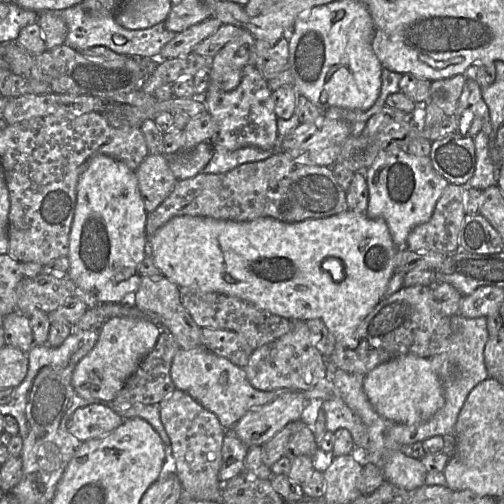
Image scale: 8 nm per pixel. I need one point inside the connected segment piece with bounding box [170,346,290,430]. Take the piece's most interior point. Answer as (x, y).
(220, 386)

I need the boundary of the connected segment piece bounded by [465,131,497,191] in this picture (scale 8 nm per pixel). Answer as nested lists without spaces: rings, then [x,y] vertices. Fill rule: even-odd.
[[[480,131],[473,139],[475,144],[475,170],[468,183],[465,184],[465,188],[472,187],[482,191],[495,186],[497,169],[490,157],[490,135]]]

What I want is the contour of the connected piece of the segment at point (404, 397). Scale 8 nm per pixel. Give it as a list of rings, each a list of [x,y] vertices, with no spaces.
[[[406,354],[395,357],[382,363],[364,376],[364,392],[375,411],[391,422],[413,425],[430,419],[445,403],[443,383],[432,369],[428,358],[414,354]]]

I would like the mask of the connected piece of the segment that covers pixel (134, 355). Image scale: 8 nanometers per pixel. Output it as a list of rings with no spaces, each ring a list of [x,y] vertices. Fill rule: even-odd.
[[[114,317],[108,319],[100,330],[93,349],[76,366],[72,386],[83,398],[113,401],[141,361],[155,347],[162,326],[149,319]]]

